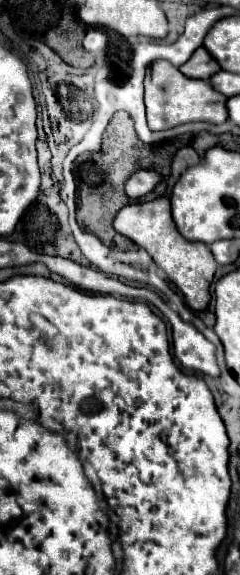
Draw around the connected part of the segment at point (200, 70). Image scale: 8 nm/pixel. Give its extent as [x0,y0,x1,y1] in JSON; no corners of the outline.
[179,47,221,79]

